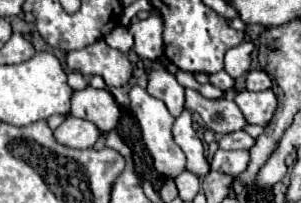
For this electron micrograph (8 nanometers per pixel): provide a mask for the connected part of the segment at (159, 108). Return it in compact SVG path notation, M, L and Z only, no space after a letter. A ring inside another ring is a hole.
M131 87L129 91L129 99L131 99L130 111L141 125L141 133L143 133L143 141L153 157L153 165L161 175L167 177L175 177L181 169L185 169L185 153L181 151L181 147L177 147L175 139L173 139L173 115L167 111L165 103L161 103L159 99L151 97L145 89L141 87Z

